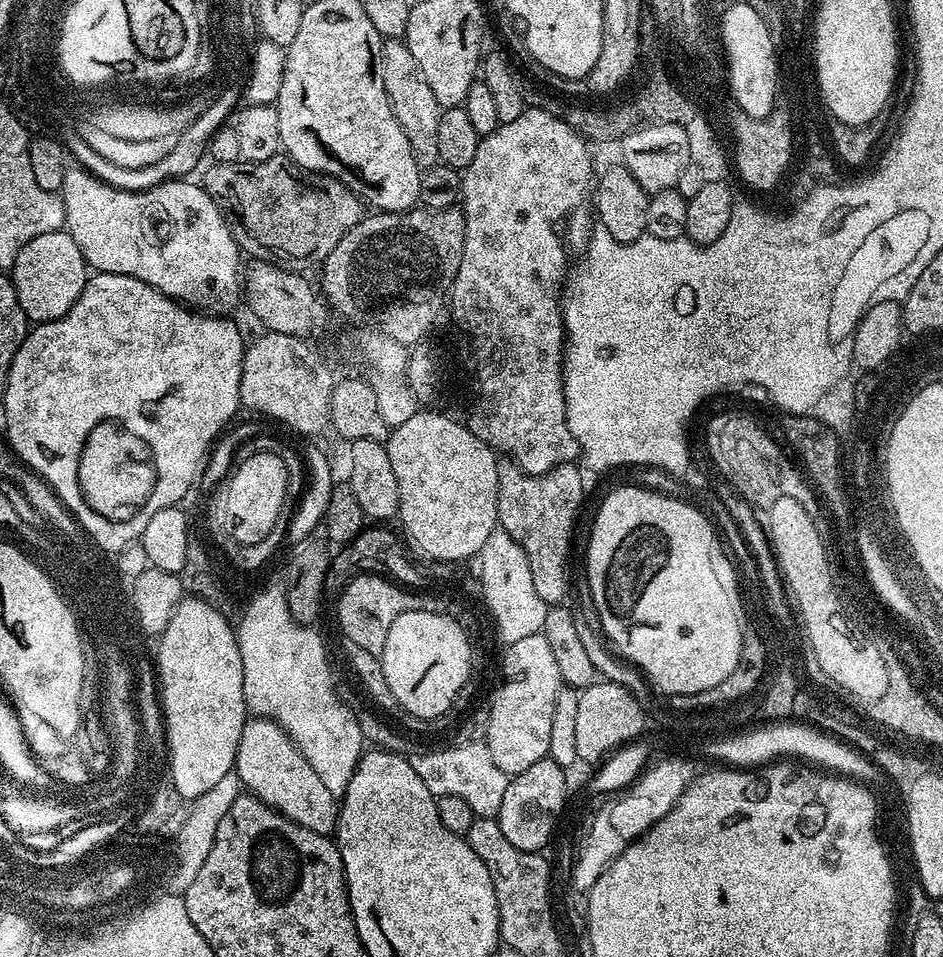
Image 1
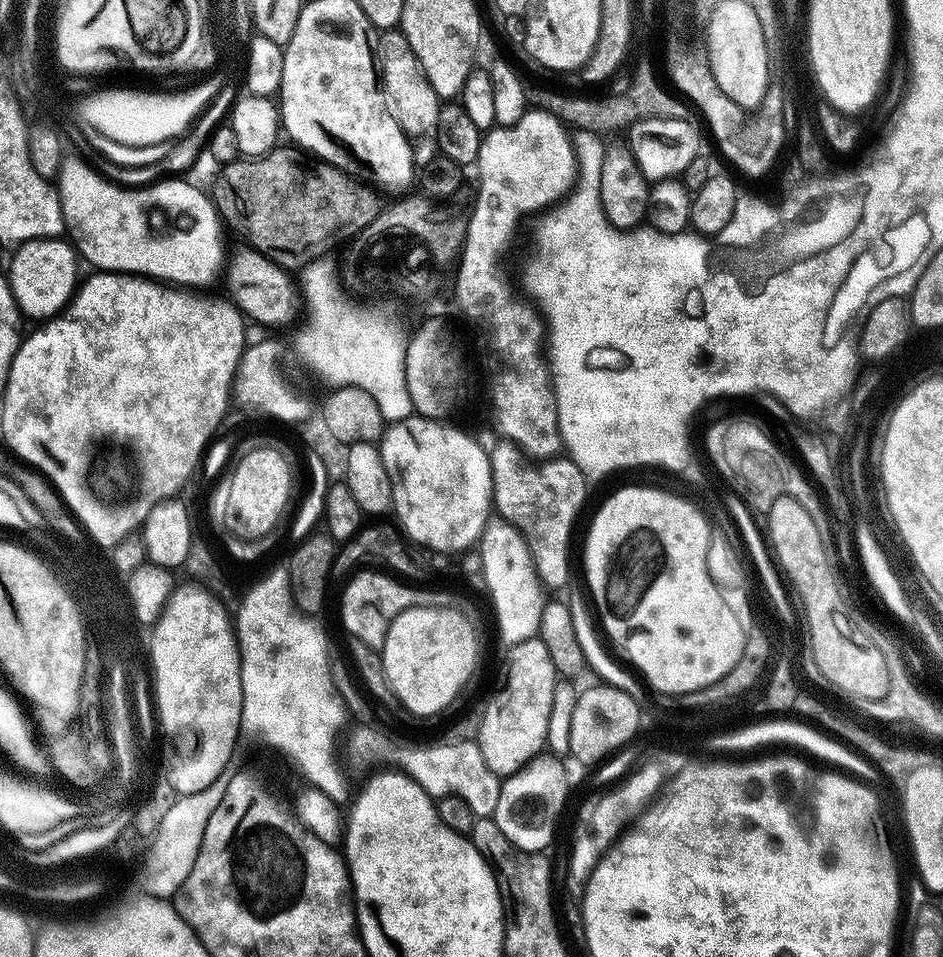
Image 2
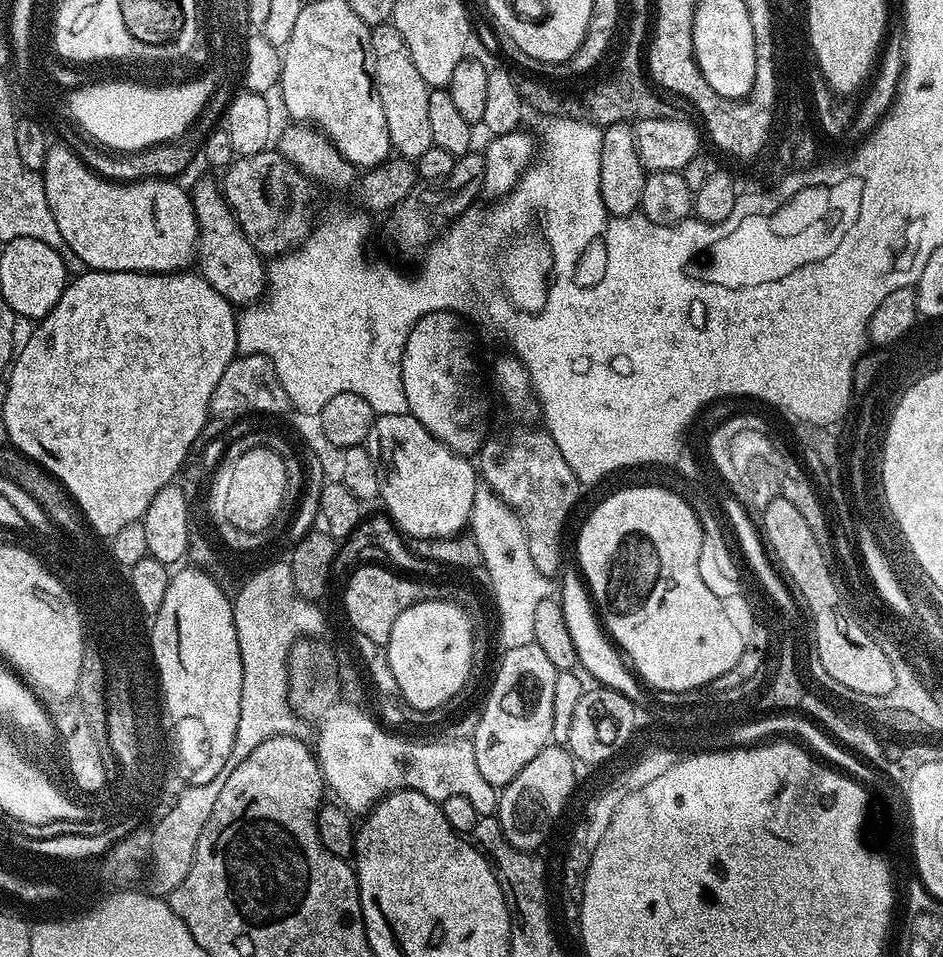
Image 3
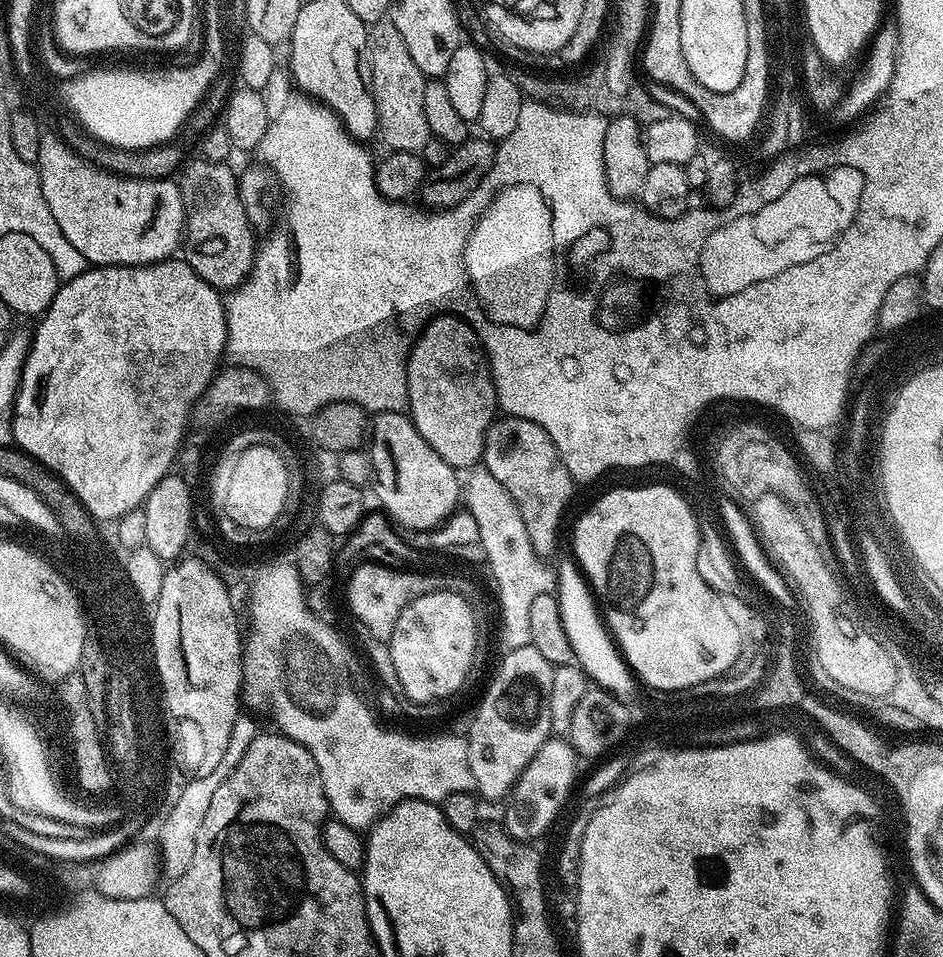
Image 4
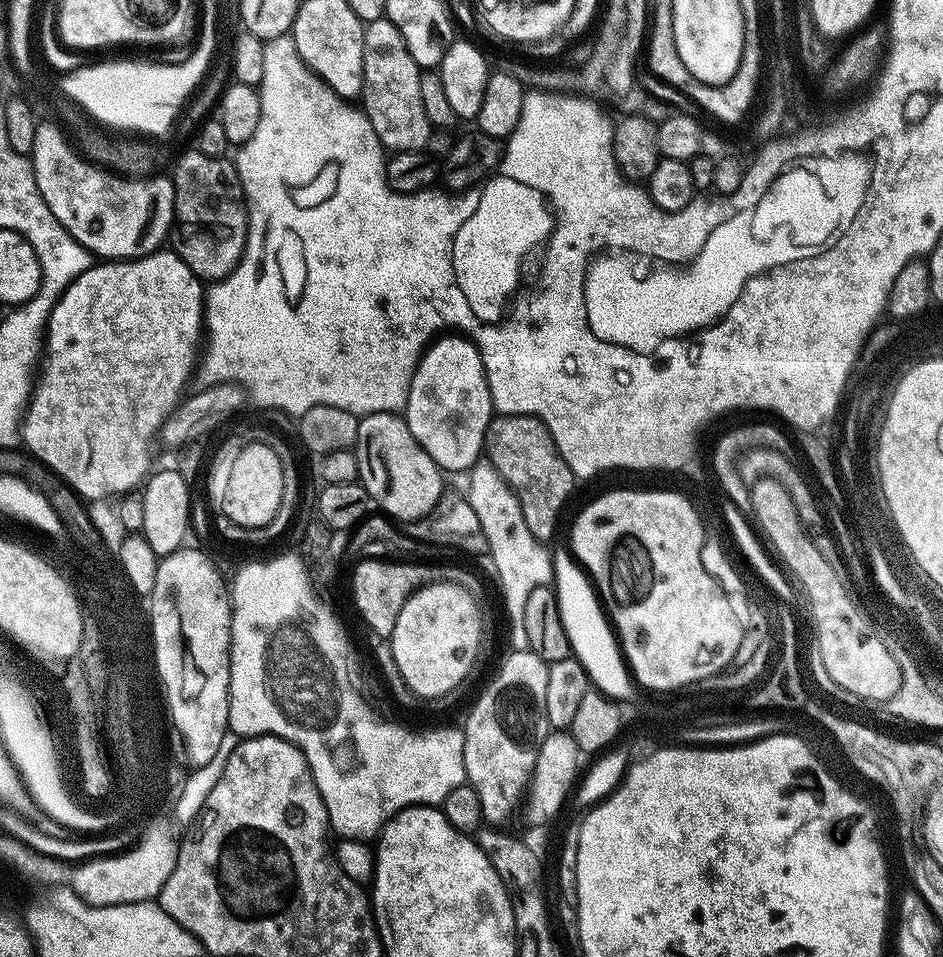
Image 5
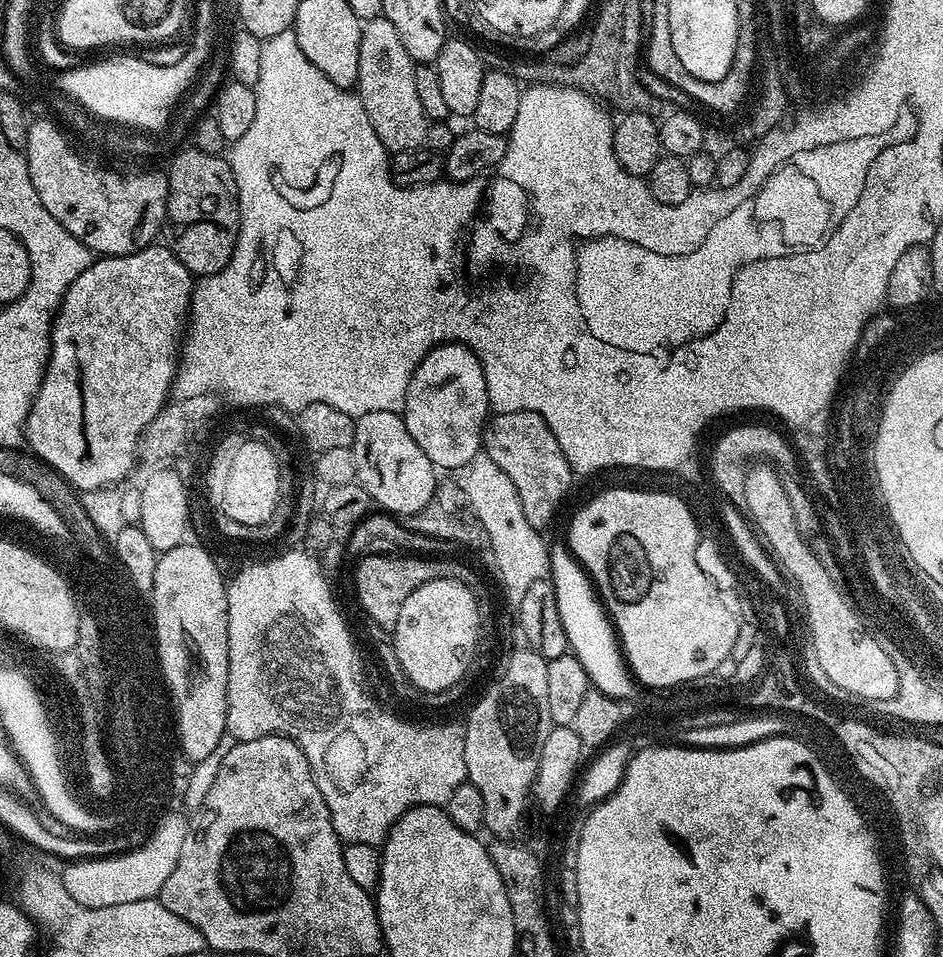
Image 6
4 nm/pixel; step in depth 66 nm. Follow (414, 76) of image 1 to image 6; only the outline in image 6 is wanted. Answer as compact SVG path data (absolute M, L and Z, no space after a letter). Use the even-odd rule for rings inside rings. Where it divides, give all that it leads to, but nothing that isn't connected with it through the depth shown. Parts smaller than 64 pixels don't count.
M382 14L363 21L355 87L378 138L392 154L425 147L430 121L418 98L418 82L414 82L416 66L417 61L406 54L406 46L402 46L402 38L398 30L394 30L394 22Z

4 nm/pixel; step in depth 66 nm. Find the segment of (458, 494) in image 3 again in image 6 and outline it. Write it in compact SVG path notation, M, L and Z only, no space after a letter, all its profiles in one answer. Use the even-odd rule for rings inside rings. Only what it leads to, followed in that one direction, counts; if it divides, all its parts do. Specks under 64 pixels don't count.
M399 411L367 412L355 417L356 429L351 449L354 454L356 480L368 491L373 505L380 504L385 513L405 518L422 510L438 485L437 469L422 454L422 446L410 438Z

